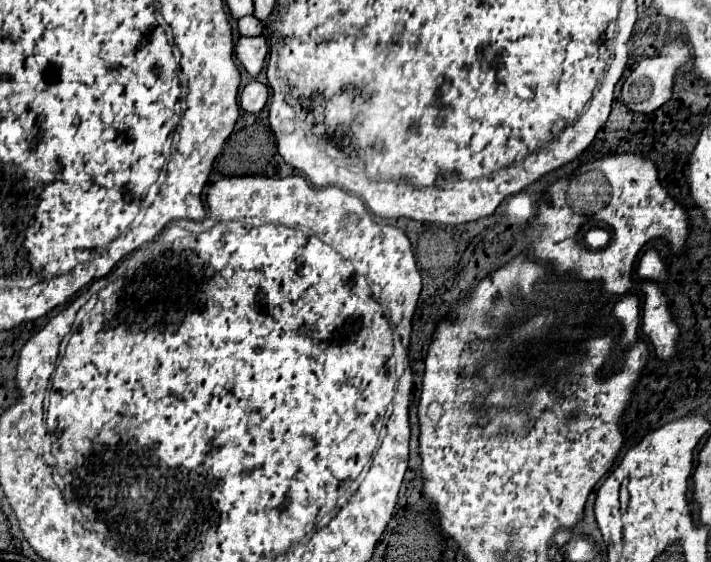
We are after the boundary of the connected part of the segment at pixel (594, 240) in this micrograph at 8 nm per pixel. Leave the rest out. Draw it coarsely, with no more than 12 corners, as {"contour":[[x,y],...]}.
{"contour":[[590,228],[584,244],[600,250],[610,240],[610,232],[602,228]]}

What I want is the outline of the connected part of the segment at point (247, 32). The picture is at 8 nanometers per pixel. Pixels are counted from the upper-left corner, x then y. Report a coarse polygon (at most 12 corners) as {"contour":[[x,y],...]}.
{"contour":[[244,16],[238,20],[240,36],[260,36],[262,22]]}

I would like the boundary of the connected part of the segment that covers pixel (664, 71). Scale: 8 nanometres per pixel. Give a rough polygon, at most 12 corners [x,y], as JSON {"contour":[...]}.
{"contour":[[676,38],[642,60],[624,82],[624,104],[654,112],[670,102],[690,60]]}

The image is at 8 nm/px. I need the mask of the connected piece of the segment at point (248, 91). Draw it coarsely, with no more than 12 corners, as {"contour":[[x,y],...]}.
{"contour":[[250,80],[240,94],[246,112],[260,112],[268,100],[268,88]]}

